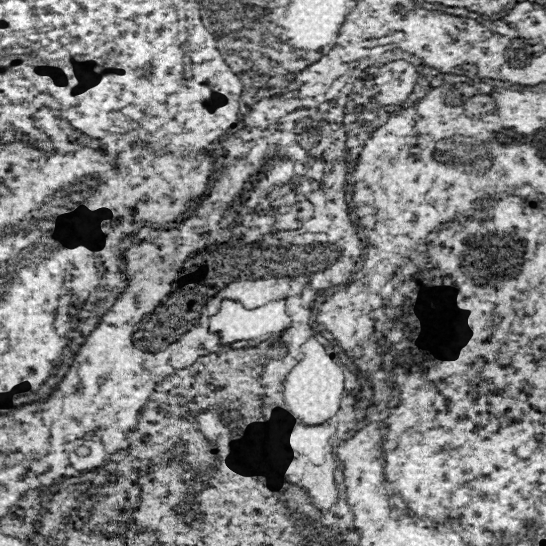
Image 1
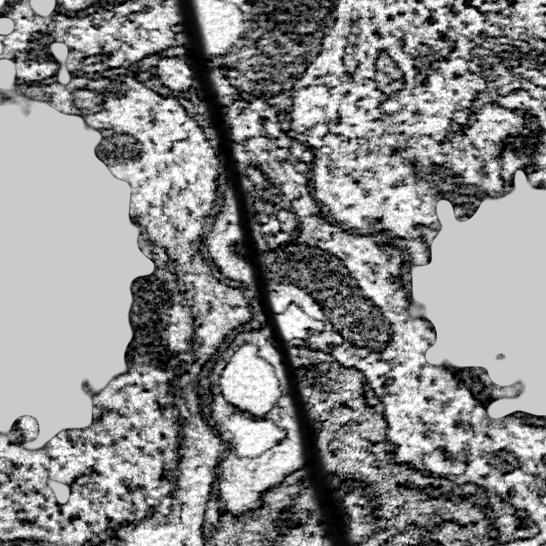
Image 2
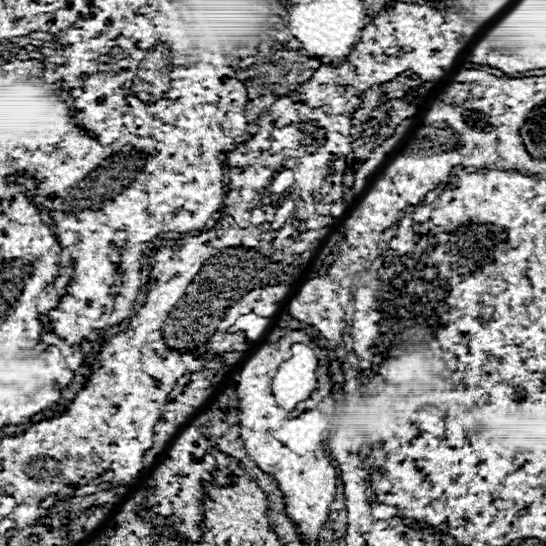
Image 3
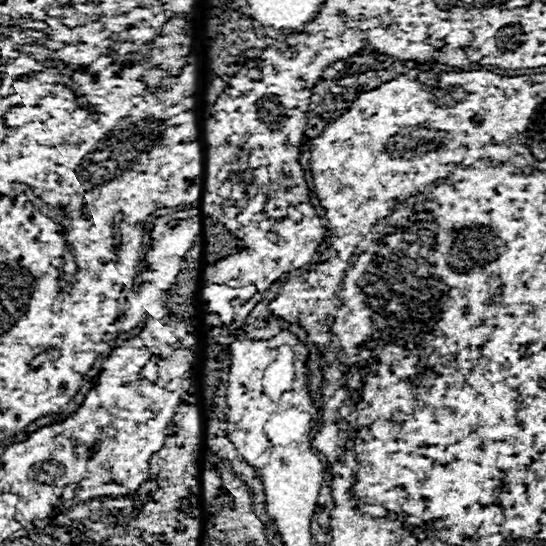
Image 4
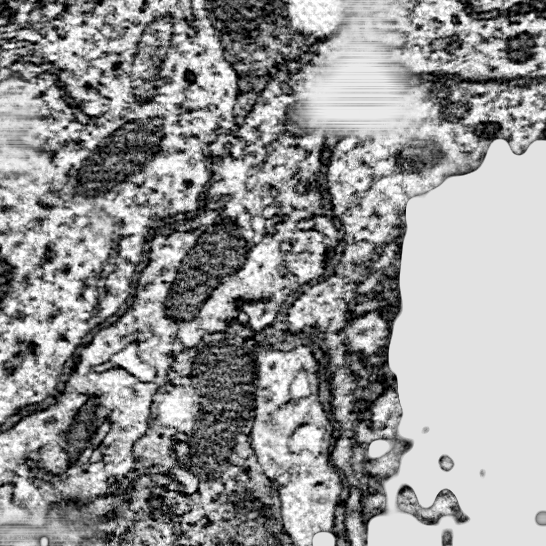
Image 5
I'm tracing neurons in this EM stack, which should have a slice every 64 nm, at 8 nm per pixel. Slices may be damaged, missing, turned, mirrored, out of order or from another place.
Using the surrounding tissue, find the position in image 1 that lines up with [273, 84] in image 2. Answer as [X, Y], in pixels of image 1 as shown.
[256, 79]

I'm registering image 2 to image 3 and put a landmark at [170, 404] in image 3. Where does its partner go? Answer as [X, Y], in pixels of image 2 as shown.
[370, 398]

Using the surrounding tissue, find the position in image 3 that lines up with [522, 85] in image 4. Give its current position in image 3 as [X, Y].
[519, 86]

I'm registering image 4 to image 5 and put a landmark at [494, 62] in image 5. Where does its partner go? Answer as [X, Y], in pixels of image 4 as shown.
[483, 50]

